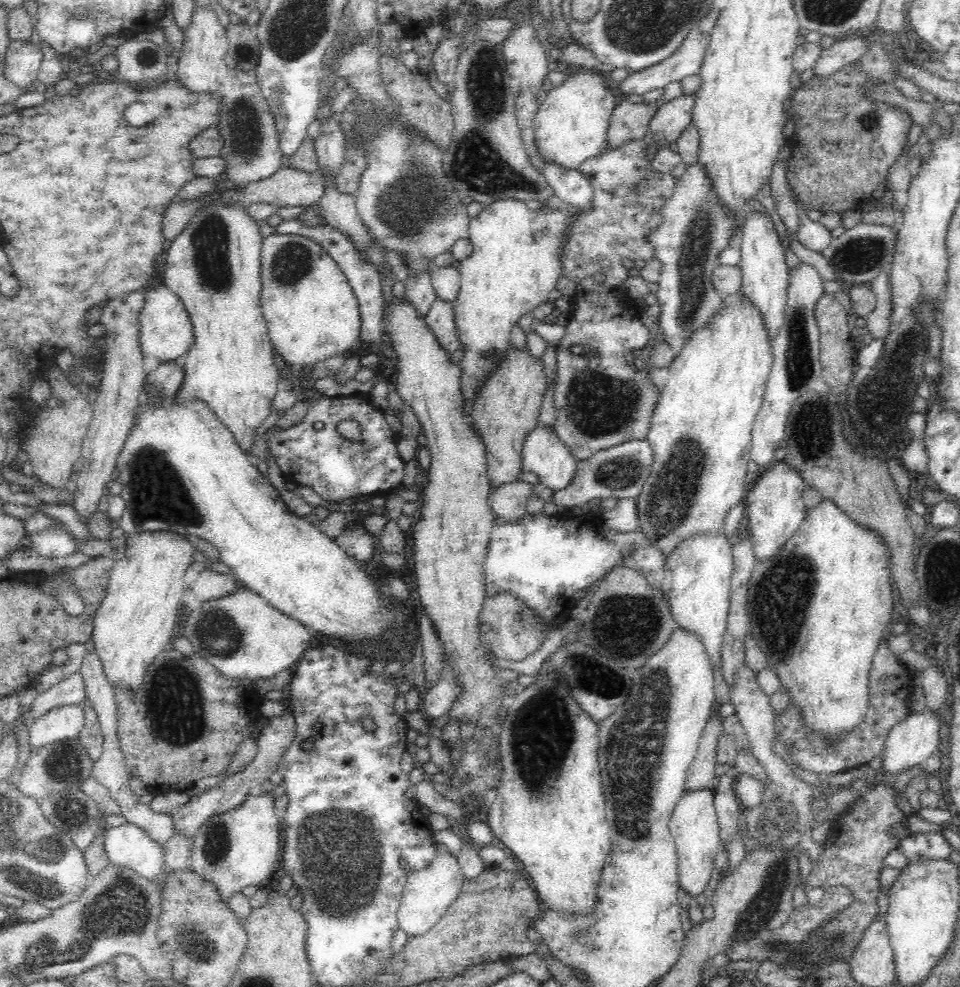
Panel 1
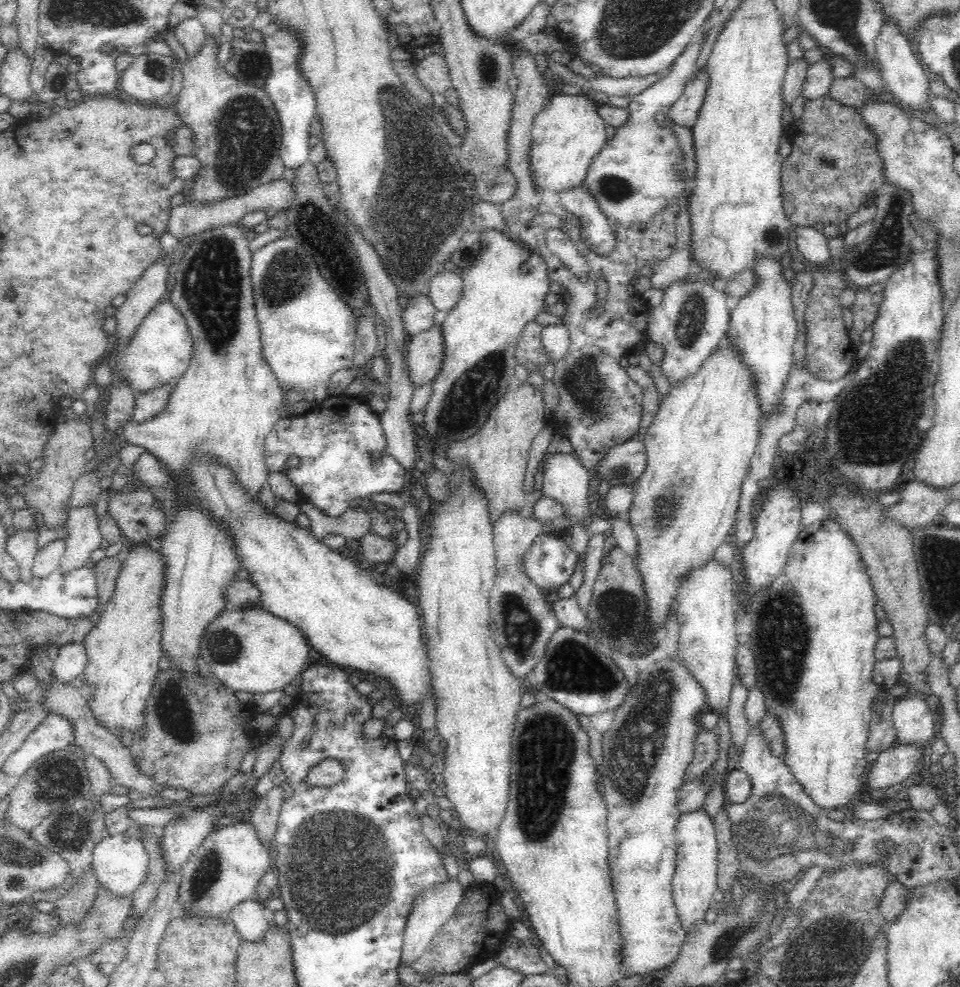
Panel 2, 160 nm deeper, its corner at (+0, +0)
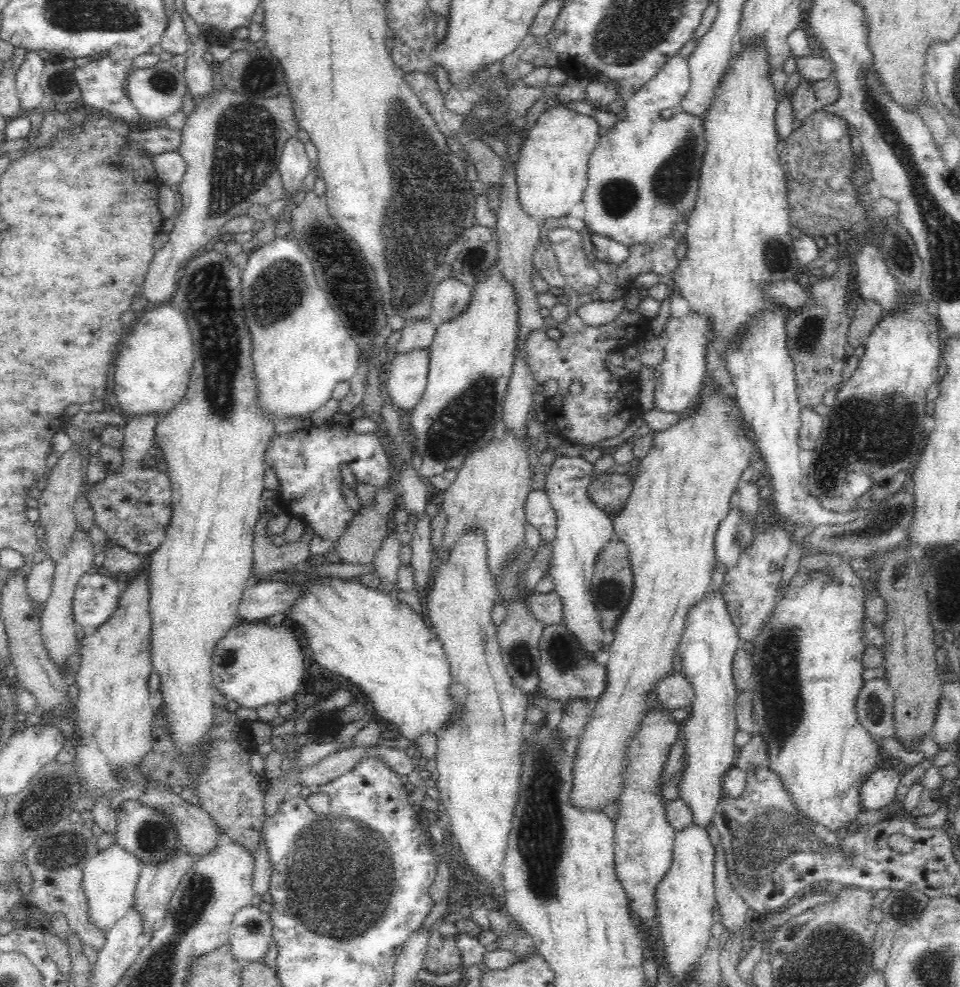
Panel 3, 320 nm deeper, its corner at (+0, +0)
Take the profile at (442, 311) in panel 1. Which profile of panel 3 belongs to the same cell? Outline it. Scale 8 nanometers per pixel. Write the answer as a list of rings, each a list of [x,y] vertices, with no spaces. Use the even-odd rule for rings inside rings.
[[[414,349],[400,354],[391,354],[388,380],[384,393],[388,402],[402,412],[414,408],[427,386],[428,349]]]

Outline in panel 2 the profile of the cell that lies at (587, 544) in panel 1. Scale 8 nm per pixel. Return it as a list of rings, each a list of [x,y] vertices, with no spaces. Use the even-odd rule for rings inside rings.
[[[539,535],[525,554],[523,567],[532,583],[543,592],[568,582],[576,560],[578,554],[566,547],[561,535]]]

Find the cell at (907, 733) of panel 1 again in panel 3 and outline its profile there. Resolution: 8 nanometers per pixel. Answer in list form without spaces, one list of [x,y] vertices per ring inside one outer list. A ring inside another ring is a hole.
[[[897,763],[893,768],[882,768],[872,772],[858,792],[860,810],[880,811],[895,798],[903,769]]]

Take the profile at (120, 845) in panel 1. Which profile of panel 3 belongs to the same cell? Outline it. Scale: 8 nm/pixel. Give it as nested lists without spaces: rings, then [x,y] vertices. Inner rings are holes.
[[[115,842],[86,862],[82,876],[82,893],[86,895],[88,903],[88,919],[103,934],[108,934],[114,924],[129,911],[140,870],[138,857],[134,857]]]

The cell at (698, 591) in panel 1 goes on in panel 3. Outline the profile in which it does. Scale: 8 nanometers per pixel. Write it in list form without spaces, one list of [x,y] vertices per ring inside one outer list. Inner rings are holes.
[[[721,592],[716,594],[706,594],[702,602],[690,607],[689,616],[686,619],[686,626],[677,648],[678,658],[681,659],[682,673],[690,681],[694,689],[694,698],[688,706],[688,716],[682,723],[680,740],[684,749],[684,766],[680,770],[678,778],[678,799],[686,807],[690,807],[692,813],[692,822],[702,829],[706,829],[715,815],[715,810],[724,799],[722,790],[722,776],[730,770],[735,764],[738,747],[734,745],[735,733],[737,732],[736,695],[738,689],[734,684],[732,676],[732,662],[736,650],[740,647],[738,640],[738,631],[732,622],[730,613],[726,609]]]

